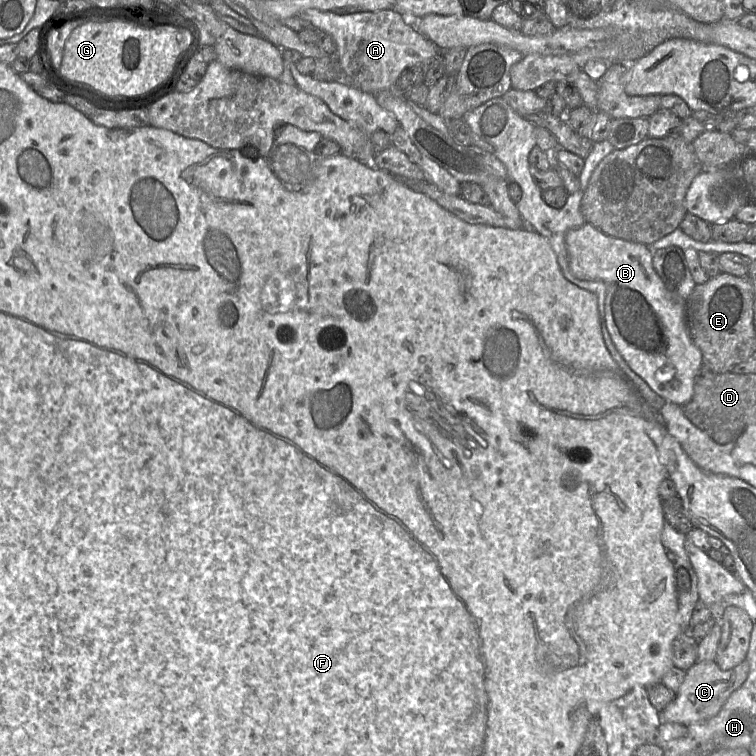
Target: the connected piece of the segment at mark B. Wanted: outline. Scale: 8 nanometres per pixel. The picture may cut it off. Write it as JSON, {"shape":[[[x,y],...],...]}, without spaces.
{"shape":[[[586,222],[579,228],[569,230],[565,235],[565,244],[568,252],[570,272],[578,279],[590,281],[602,281],[605,284],[606,326],[616,349],[623,357],[623,359],[626,361],[631,370],[633,370],[638,376],[640,376],[654,392],[656,392],[666,401],[677,404],[681,407],[690,402],[694,393],[695,377],[699,372],[699,370],[703,367],[702,353],[700,349],[694,344],[688,330],[686,320],[686,300],[667,289],[663,280],[660,278],[660,276],[657,274],[657,272],[653,267],[653,253],[650,250],[649,246],[643,243],[627,241],[624,239],[609,236],[603,233],[602,231],[598,230],[588,222]]]}

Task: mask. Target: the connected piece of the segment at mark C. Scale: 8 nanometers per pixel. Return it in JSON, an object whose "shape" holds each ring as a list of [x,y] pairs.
{"shape":[[[747,659],[726,671],[720,669],[715,661],[697,661],[686,671],[686,677],[676,693],[675,699],[660,712],[662,722],[678,723],[688,727],[715,717],[731,694],[743,685],[748,672]]]}

